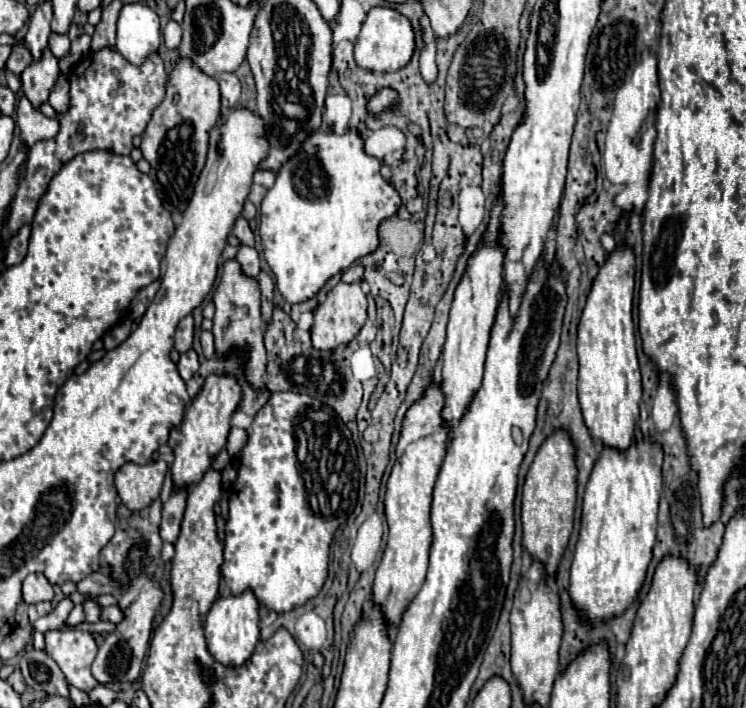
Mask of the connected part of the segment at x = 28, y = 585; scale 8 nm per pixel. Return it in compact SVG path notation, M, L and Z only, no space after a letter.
M30 573L24 579L24 587L22 587L22 595L26 603L40 603L40 601L52 601L54 597L54 589L48 583L48 579L42 573Z

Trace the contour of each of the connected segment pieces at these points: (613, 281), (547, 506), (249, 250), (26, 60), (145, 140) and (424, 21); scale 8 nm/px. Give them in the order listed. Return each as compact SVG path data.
M618 247L608 257L588 295L576 341L580 361L578 401L584 425L594 441L616 451L626 451L632 445L638 421L638 403L642 397L632 321L634 269L636 265L630 247Z
M556 431L538 449L522 487L522 547L530 553L532 561L542 563L548 575L546 581L554 579L572 533L576 505L576 475L578 471L574 463L574 445L566 431Z
M240 245L238 255L236 255L236 261L240 263L240 269L242 269L242 273L246 277L256 279L260 275L260 259L258 259L258 251L254 247Z
M14 45L14 47L12 47L12 53L10 53L8 61L6 61L6 69L12 71L14 75L20 75L30 63L32 63L30 51L28 51L24 45L22 45L22 47Z
M182 59L176 63L164 101L154 109L152 119L142 135L140 151L144 159L150 163L152 171L148 173L156 185L158 197L162 205L174 213L184 211L198 175L206 163L208 153L208 133L212 131L216 119L220 115L220 87L214 77L204 75L198 67L192 65L190 59Z
M428 15L420 17L420 27L422 27L422 41L424 41L424 47L420 51L420 75L428 85L432 85L438 77L438 67L436 67L436 35L430 27Z

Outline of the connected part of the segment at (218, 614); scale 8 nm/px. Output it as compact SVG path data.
M244 591L242 595L230 595L226 599L218 599L204 623L204 635L206 635L206 645L210 655L226 665L226 667L240 667L250 659L254 653L254 647L260 639L260 627L258 627L258 599L254 597L252 591Z

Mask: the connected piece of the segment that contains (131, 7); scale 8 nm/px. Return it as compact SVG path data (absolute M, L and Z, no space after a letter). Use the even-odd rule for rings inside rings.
M126 3L120 9L114 49L126 61L140 67L152 53L158 51L160 41L160 21L154 9L138 3Z

